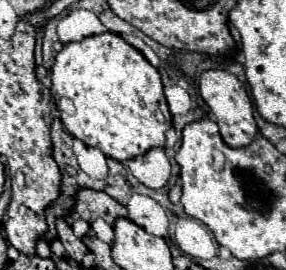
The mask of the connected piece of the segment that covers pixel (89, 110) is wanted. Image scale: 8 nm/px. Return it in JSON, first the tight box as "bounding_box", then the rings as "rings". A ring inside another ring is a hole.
{"bounding_box":[50,32,172,162],"rings":[[[102,32],[80,42],[64,44],[64,48],[56,54],[50,78],[50,92],[56,100],[62,124],[74,138],[82,140],[86,146],[98,148],[108,158],[114,158],[118,162],[126,162],[130,158],[146,154],[152,148],[164,148],[164,134],[172,126],[172,114],[164,98],[162,78],[158,70],[122,36]]]}

